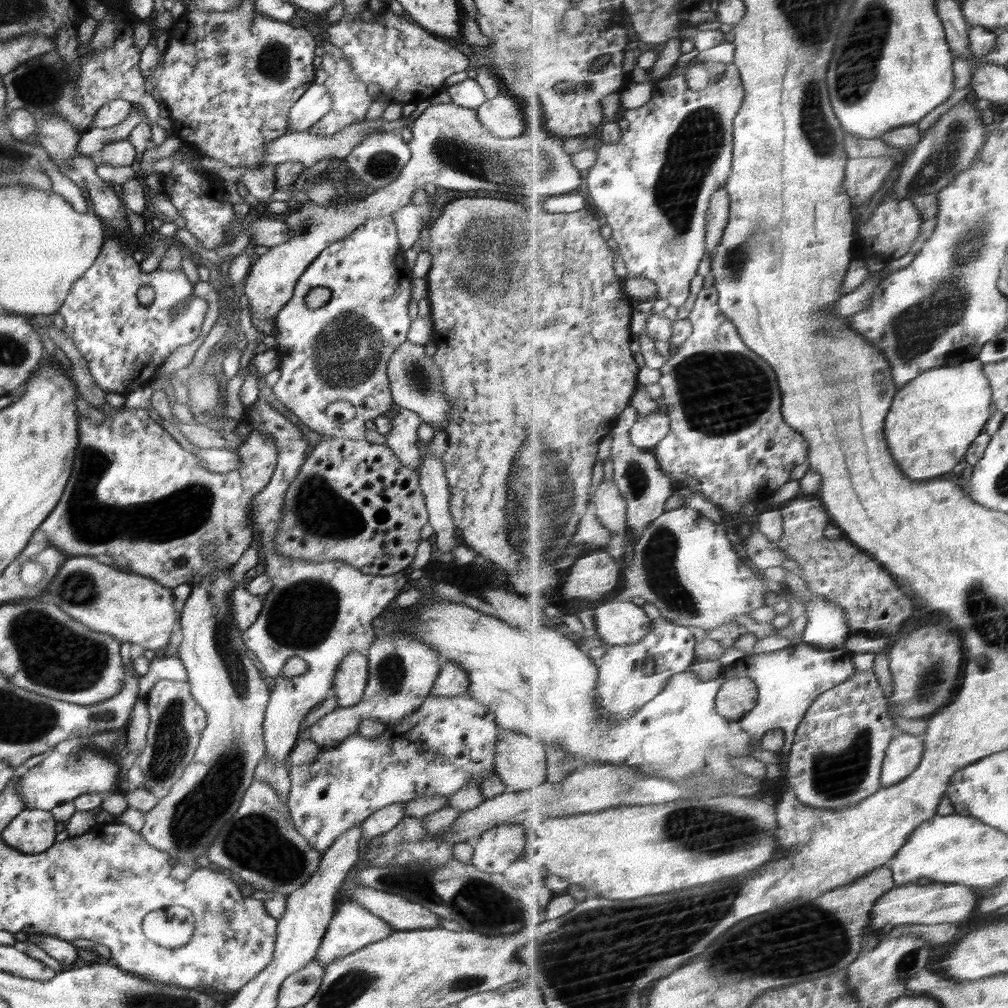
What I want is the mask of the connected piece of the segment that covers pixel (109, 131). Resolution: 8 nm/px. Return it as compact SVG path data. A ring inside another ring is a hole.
M132 106L126 120L112 128L89 128L81 133L78 143L78 151L88 157L96 158L104 145L113 143L114 141L126 140L130 136L131 130L146 120L144 117L144 109L140 106Z

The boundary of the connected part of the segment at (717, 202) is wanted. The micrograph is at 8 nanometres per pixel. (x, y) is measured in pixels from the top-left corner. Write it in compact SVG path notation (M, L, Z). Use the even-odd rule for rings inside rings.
M720 187L714 193L714 200L709 210L709 235L708 250L710 250L711 258L714 258L714 250L720 247L722 237L726 233L726 227L730 222L731 213L731 196L728 187Z

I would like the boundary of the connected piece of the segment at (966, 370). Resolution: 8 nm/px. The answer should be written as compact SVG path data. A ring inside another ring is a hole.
M978 358L973 361L963 362L961 365L942 365L936 367L908 383L901 388L894 399L892 412L887 420L887 433L890 446L894 448L894 456L898 465L906 468L906 474L912 479L924 480L942 477L946 472L954 470L960 460L964 460L969 454L970 446L984 433L988 420L992 417L992 392L994 387L990 383L990 377L986 375L985 363Z

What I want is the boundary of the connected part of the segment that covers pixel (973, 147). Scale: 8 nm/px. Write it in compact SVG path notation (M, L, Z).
M974 94L954 105L942 115L923 136L915 151L905 161L898 185L898 199L918 200L918 197L939 193L948 188L964 170L972 168L988 142L988 117L976 104Z

